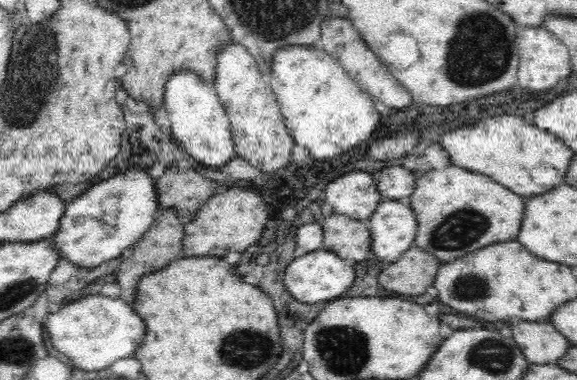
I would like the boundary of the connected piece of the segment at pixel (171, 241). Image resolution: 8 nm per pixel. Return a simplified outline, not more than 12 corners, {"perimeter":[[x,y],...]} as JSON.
{"perimeter":[[159,209],[115,272],[126,303],[144,274],[181,256],[184,225]]}

